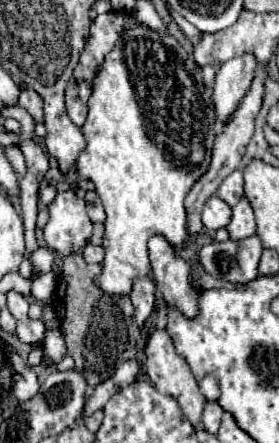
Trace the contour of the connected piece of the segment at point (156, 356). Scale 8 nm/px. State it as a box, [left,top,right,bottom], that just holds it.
[146,331,206,427]

